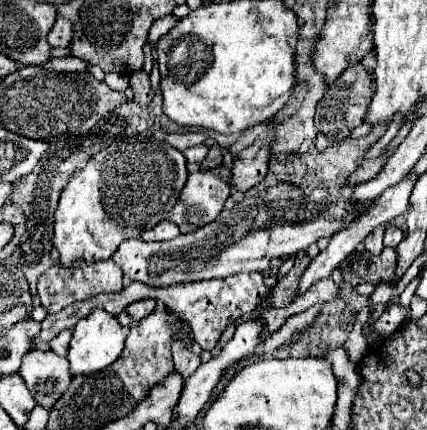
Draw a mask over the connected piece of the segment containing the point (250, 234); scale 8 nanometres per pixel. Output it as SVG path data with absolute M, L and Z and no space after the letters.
M314 189L300 199L272 203L260 197L244 197L232 209L224 209L212 223L170 241L146 243L142 239L126 239L112 259L124 275L152 287L228 277L240 271L258 271L268 277L272 259L296 255L322 237L344 231L366 209L368 203L358 203L338 189Z

